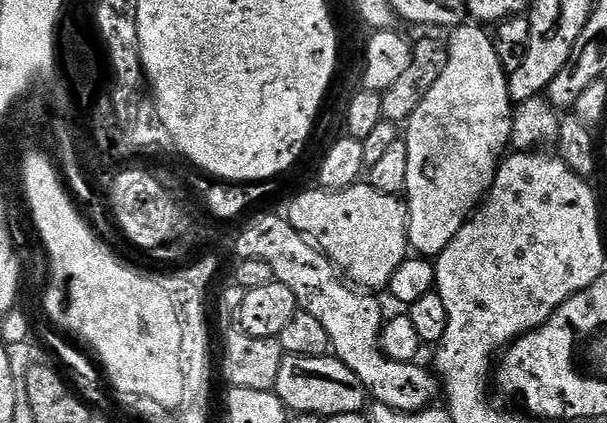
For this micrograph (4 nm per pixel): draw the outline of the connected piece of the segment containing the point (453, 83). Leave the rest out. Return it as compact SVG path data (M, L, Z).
M462 24L450 34L453 35L447 38L445 63L439 76L431 88L422 93L420 104L403 130L403 140L407 144L407 184L404 197L409 208L409 244L421 256L443 253L447 244L455 240L459 228L463 228L463 224L469 221L481 205L493 187L513 127L515 104L509 99L509 75L495 56L490 31L477 24Z

